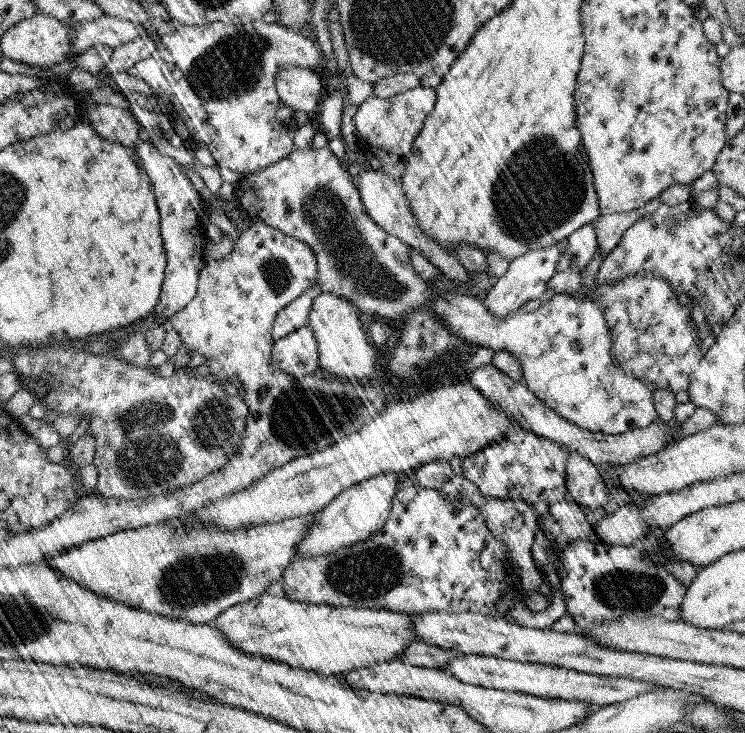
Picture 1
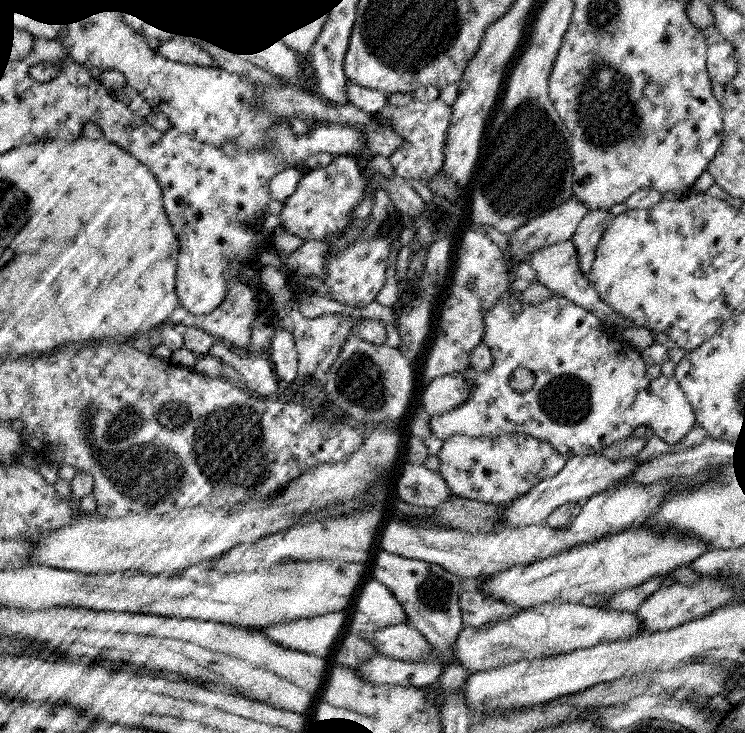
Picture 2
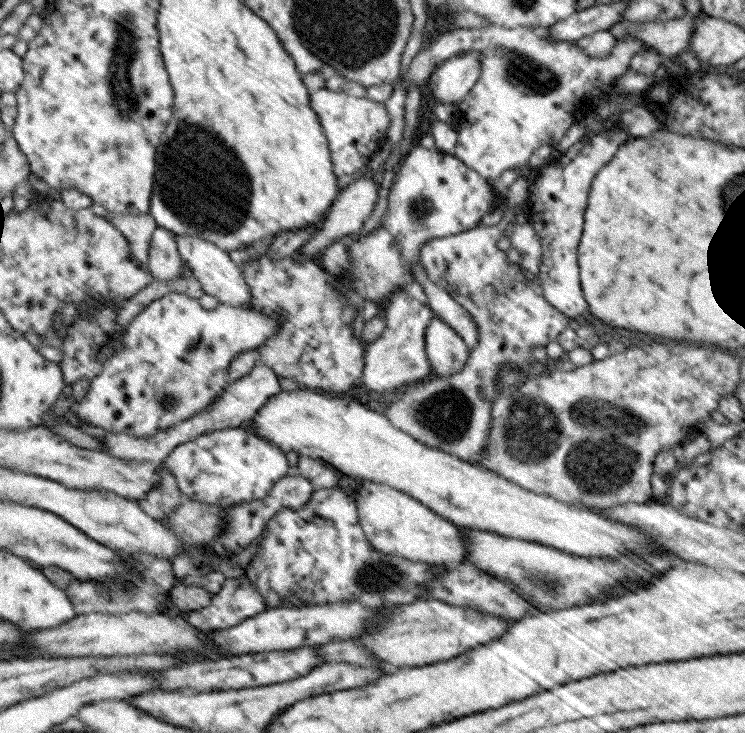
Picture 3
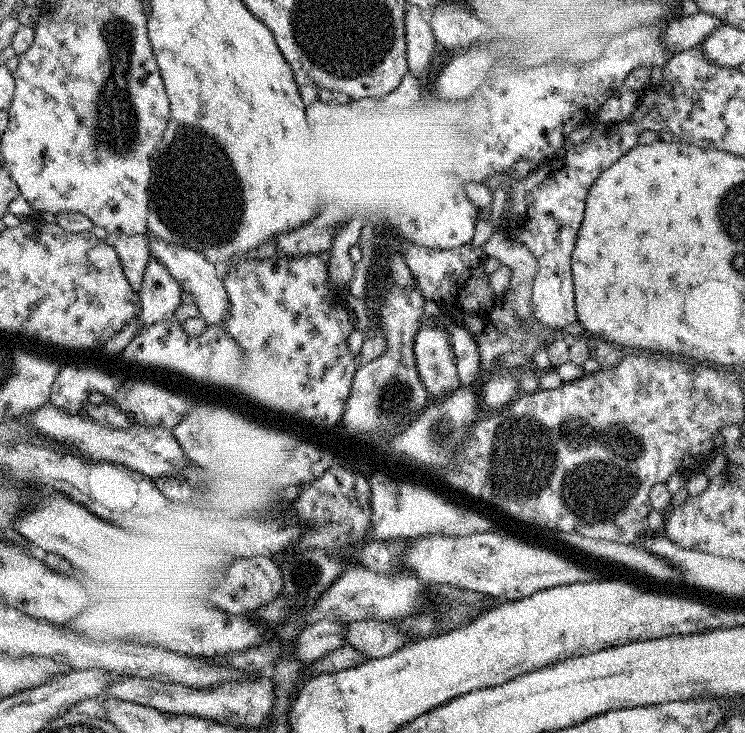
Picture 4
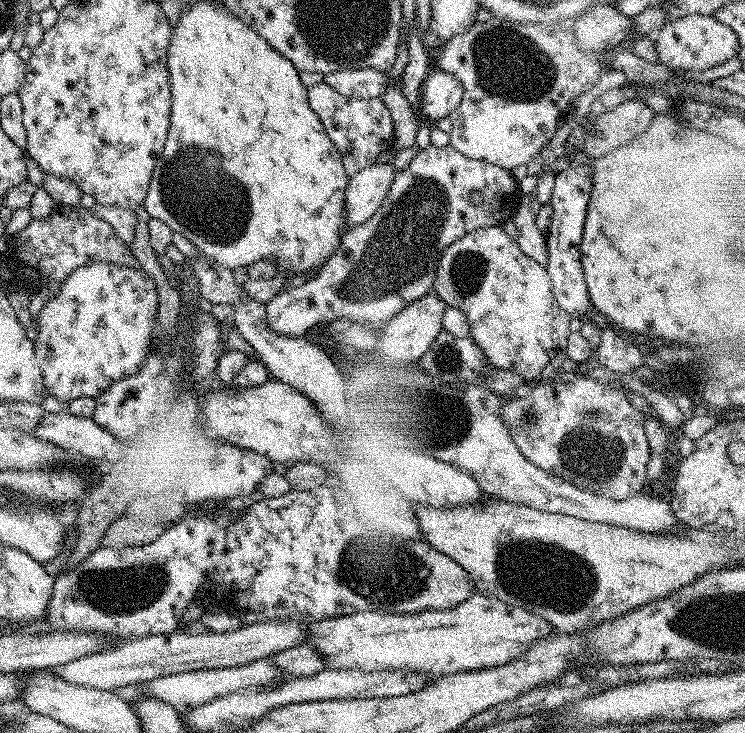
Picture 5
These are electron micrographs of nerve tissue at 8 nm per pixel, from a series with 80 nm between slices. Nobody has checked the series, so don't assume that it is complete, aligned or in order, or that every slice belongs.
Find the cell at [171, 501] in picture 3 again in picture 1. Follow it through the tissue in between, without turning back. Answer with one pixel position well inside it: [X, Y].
[585, 485]

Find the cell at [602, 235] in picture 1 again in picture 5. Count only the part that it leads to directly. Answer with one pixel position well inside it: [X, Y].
[123, 221]

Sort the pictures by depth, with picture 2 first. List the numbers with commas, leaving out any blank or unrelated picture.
2, 4, 3, 1, 5

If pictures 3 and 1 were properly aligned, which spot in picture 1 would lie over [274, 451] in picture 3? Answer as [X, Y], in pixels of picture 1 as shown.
[470, 451]

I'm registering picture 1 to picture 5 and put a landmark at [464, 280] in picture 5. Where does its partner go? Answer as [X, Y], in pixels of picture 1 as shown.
[280, 280]

